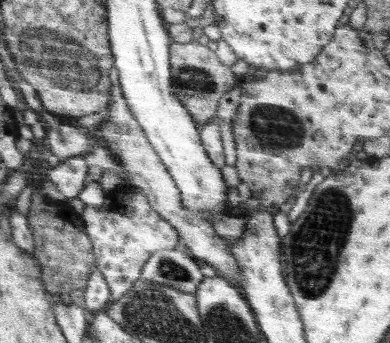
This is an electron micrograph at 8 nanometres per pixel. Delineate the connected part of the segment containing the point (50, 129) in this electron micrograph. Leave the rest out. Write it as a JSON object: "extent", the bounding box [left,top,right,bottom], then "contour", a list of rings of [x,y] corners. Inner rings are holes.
{"extent":[45,123,90,160],"contour":[[[60,123],[59,126],[46,126],[45,145],[53,155],[61,160],[81,156],[90,149],[90,138],[85,131],[75,131],[69,123]]]}

